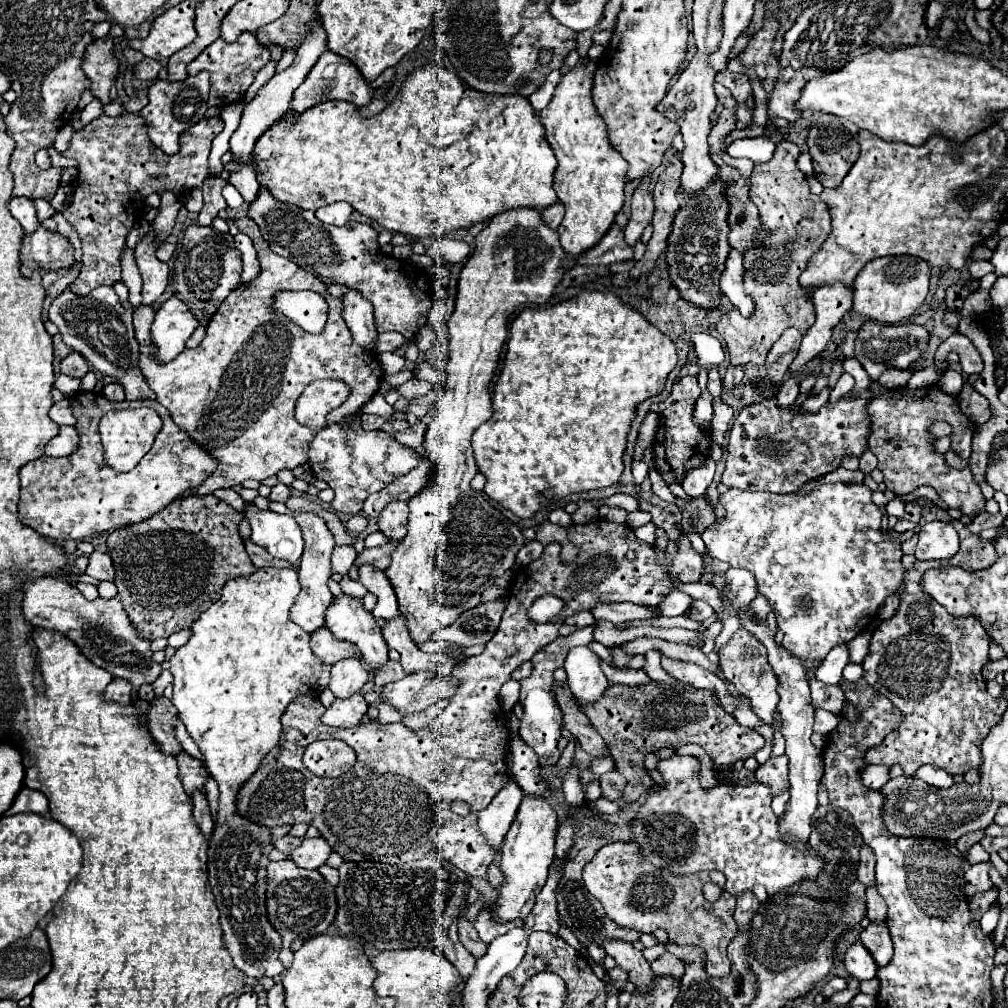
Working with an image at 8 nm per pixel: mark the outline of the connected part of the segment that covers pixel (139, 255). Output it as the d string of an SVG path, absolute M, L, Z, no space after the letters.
M148 233L134 249L136 265L142 275L142 303L152 305L168 285L168 265L156 259L158 245L154 243L154 235Z

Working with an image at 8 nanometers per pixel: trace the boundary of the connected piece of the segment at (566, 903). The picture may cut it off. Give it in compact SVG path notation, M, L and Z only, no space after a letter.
M590 833L590 835L582 837L580 841L576 841L576 845L570 849L568 857L562 861L562 877L560 877L560 885L556 887L558 913L560 913L562 921L568 925L568 929L576 935L576 939L582 945L596 943L596 945L602 947L604 941L608 941L608 937L620 937L622 941L634 943L640 937L640 933L634 931L634 929L620 929L618 925L612 925L612 921L606 917L602 905L588 893L588 889L584 887L584 881L582 881L582 867L596 855L596 851L604 843L608 843L606 837L602 837L600 833Z

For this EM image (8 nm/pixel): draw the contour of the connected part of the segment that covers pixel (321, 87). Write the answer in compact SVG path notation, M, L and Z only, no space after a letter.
M324 51L322 57L318 59L318 63L312 67L312 71L308 73L306 81L294 91L290 109L302 113L306 109L310 109L312 105L326 101L326 99L342 99L342 101L352 101L358 107L368 105L374 99L374 89L372 85L362 77L362 73L356 69L356 65L352 65L348 59L340 57L338 53L332 51Z

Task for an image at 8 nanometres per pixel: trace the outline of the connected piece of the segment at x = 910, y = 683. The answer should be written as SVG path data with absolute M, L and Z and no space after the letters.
M914 563L914 567L906 571L904 583L900 587L900 607L896 615L888 621L882 621L870 639L870 653L862 663L864 679L904 713L904 723L878 747L868 749L864 761L870 765L896 763L906 775L914 775L918 767L926 763L936 765L950 775L960 775L972 767L980 767L980 745L990 729L1000 723L1006 703L988 695L986 691L982 667L988 663L990 637L980 621L974 617L952 617L942 605L922 593L920 577L930 567L936 567L936 563Z

